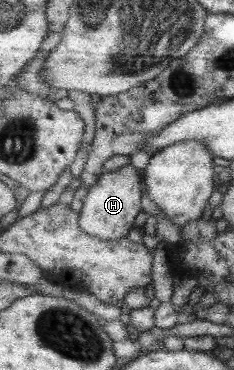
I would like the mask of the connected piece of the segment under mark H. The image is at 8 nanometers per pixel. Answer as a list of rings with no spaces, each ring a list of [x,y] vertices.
[[[129,163],[119,170],[109,171],[101,175],[87,195],[83,198],[80,213],[80,227],[87,233],[99,238],[116,241],[126,237],[135,224],[135,218],[144,212],[142,198],[146,194],[143,171]]]

